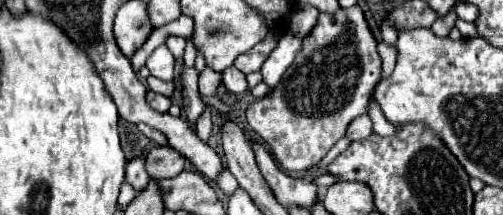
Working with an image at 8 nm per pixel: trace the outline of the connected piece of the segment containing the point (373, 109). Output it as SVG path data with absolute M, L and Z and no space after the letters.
M372 99L372 103L370 103L368 115L370 115L372 123L374 123L374 133L376 133L376 135L380 135L380 137L394 137L394 135L396 135L398 129L384 119L384 115L382 115L380 107L374 103L374 99Z

